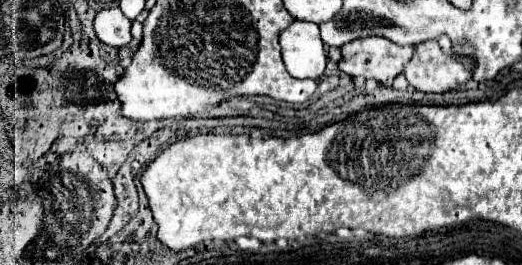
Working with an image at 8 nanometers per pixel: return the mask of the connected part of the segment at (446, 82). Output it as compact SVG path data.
M429 40L429 42L415 46L415 54L413 54L411 62L405 66L403 74L405 74L407 82L419 92L449 92L449 90L465 84L473 76L473 72L460 62L459 57L475 59L474 52L467 42L461 45L452 45L451 53L447 54L439 48L437 40Z

